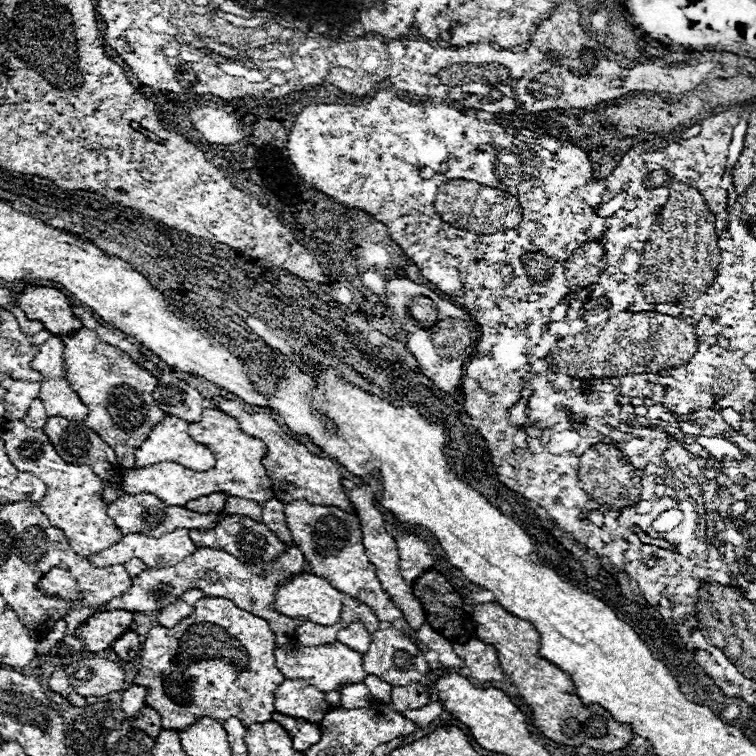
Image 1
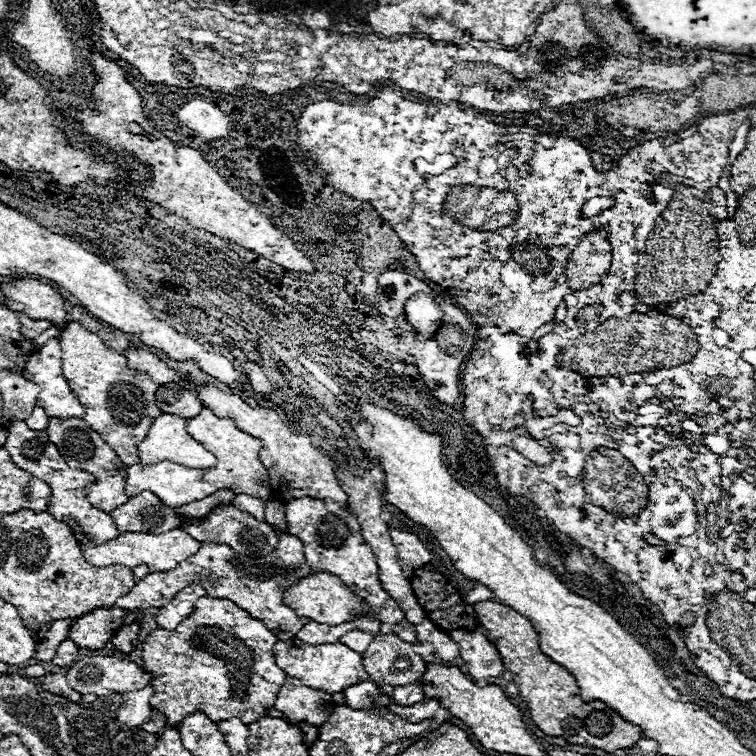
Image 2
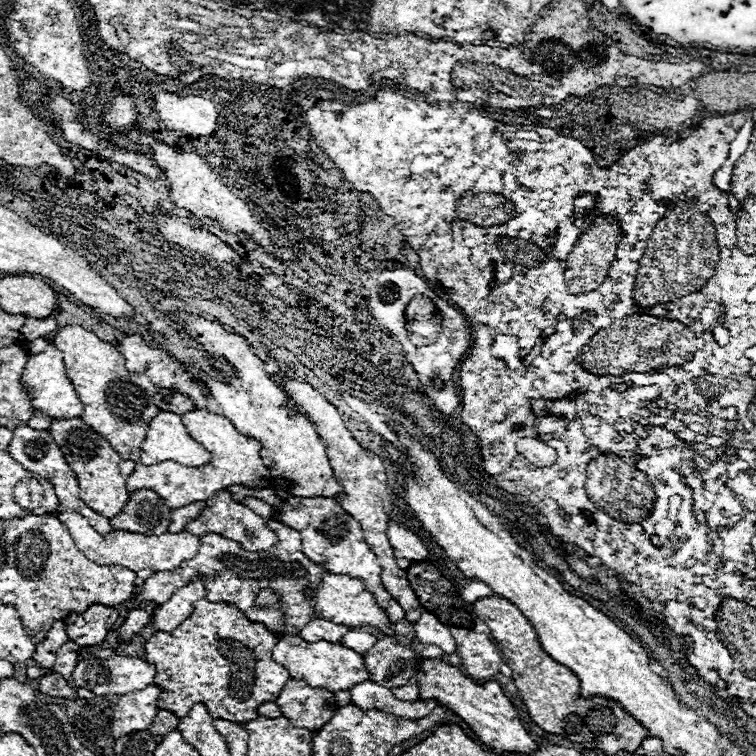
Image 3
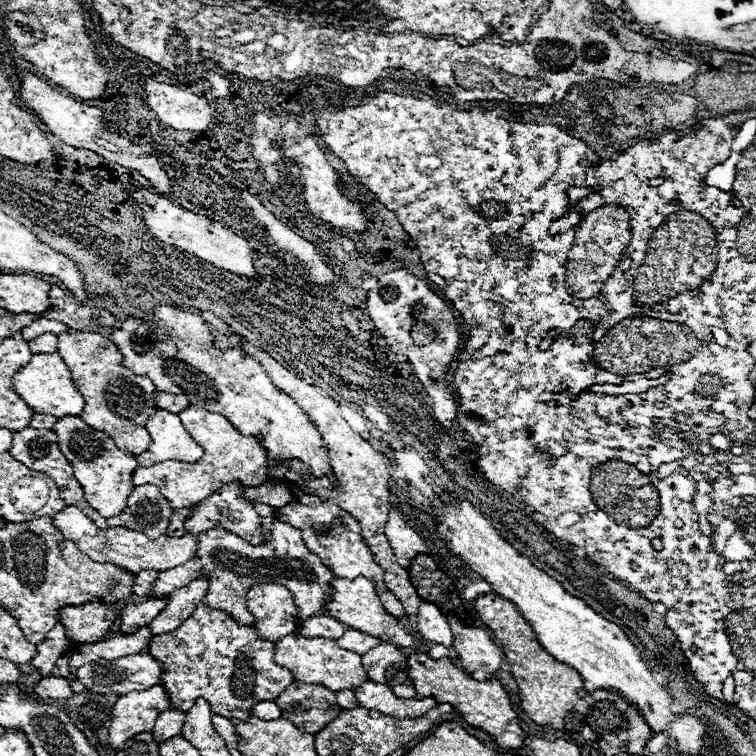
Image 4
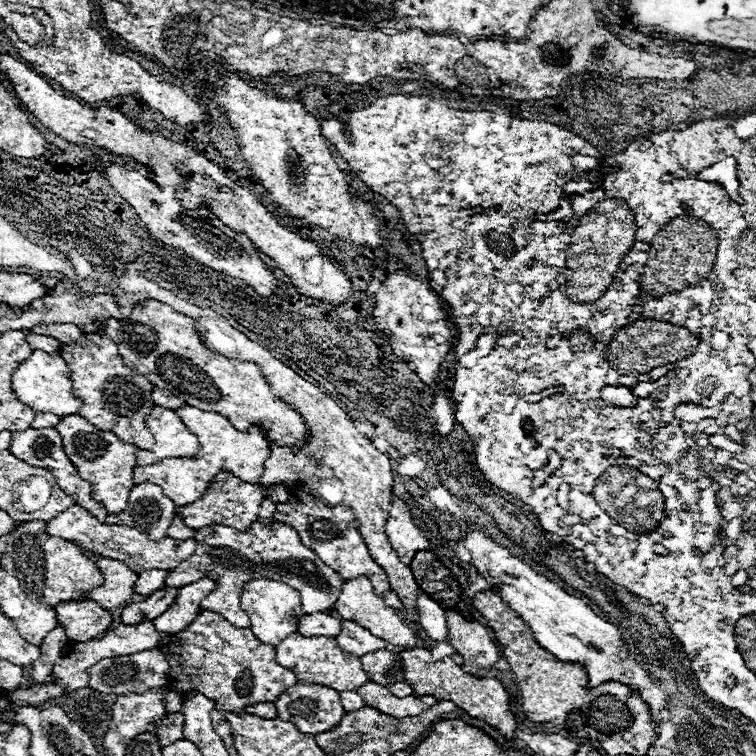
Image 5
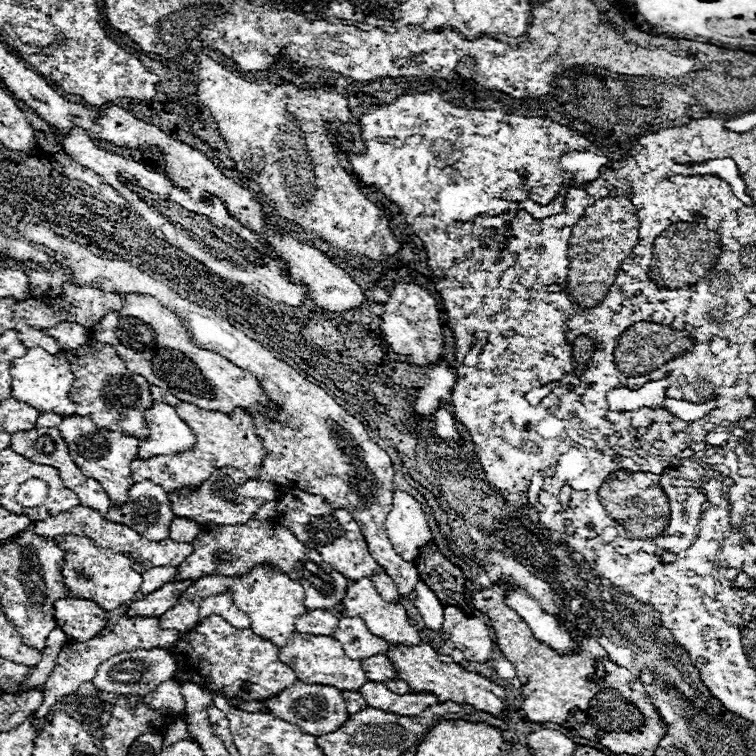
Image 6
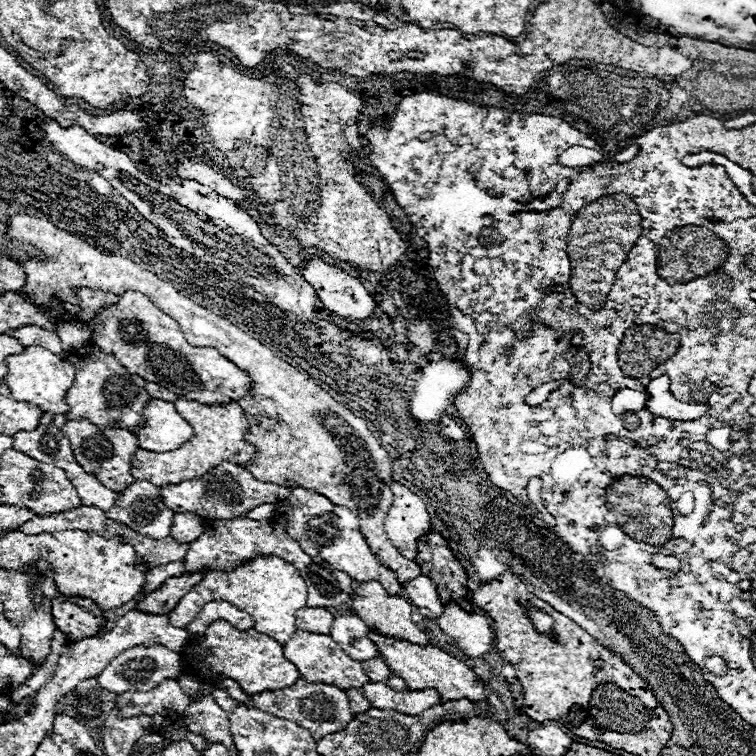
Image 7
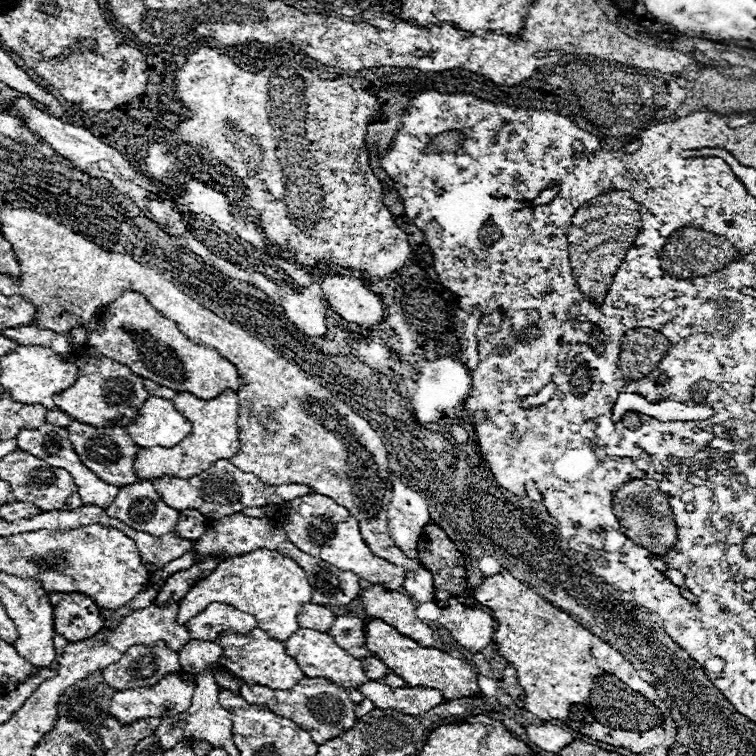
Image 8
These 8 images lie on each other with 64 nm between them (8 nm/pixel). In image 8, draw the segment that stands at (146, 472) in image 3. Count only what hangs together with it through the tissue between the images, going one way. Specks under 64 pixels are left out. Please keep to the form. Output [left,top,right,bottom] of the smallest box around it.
[134,390,240,480]

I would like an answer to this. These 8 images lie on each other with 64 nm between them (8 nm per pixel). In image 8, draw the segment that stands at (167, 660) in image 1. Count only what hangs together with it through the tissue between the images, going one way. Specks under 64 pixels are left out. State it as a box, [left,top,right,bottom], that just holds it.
[216,628,304,690]

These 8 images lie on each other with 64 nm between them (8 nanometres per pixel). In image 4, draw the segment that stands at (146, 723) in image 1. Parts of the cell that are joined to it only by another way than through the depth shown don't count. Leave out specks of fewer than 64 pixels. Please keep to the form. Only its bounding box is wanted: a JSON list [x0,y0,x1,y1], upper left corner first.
[154,710,184,742]

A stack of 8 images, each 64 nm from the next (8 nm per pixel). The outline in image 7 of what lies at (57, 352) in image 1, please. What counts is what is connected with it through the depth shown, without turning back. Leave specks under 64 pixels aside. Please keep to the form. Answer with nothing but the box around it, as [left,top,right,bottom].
[4,346,76,414]

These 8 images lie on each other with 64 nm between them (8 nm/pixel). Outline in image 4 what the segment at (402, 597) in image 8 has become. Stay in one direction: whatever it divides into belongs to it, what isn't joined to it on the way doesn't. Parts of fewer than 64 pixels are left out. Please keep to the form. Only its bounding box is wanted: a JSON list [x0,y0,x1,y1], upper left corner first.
[324,576,414,648]

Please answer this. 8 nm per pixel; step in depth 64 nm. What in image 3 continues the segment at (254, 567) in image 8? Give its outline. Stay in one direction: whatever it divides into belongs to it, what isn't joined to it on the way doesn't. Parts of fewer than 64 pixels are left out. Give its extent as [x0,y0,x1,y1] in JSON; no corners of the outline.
[152,582,280,632]

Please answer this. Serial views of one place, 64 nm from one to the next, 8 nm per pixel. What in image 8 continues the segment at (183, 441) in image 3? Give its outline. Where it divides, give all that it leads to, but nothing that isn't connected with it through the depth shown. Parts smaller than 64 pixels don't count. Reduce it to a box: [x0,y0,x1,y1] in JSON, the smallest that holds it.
[126,396,192,448]

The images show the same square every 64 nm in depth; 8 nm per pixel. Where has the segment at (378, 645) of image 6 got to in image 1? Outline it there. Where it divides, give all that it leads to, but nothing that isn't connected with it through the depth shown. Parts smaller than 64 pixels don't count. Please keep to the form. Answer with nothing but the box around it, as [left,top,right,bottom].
[338,622,370,654]

